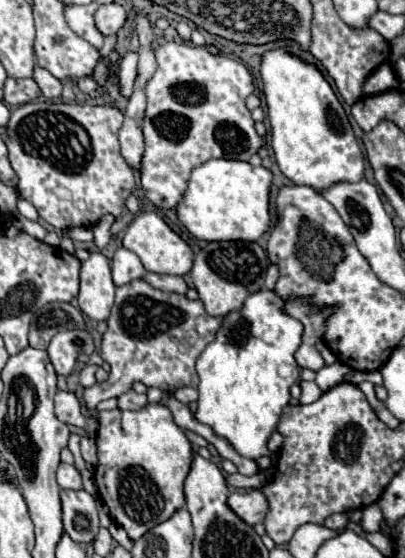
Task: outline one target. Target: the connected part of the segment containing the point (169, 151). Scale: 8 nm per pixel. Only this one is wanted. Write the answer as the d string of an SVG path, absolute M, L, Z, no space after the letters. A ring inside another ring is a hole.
M171 41L155 47L157 71L147 81L147 111L143 121L143 135L145 135L145 155L143 155L143 173L141 185L145 197L163 209L177 207L181 201L183 191L187 189L189 175L193 167L213 159L239 159L249 161L253 153L261 147L261 137L255 133L251 111L245 107L247 95L255 91L253 77L245 69L243 63L229 59L229 57L213 57L205 51L205 47L187 45L181 41Z

